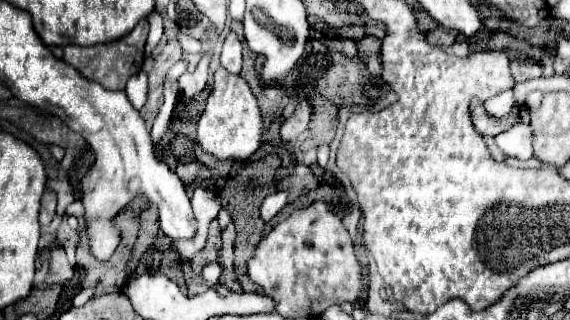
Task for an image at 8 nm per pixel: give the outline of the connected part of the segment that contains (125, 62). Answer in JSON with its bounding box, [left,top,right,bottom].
[63,19,149,89]

